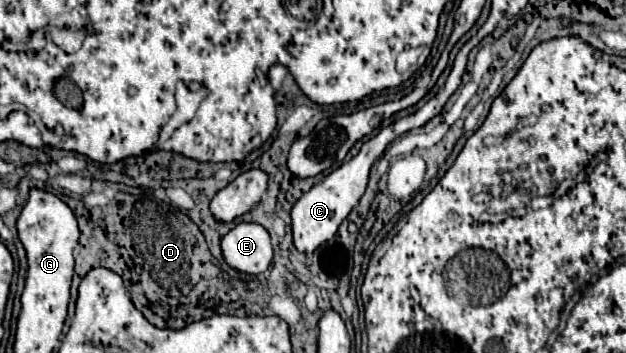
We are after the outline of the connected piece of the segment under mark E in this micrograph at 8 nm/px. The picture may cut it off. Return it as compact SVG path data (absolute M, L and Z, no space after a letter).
M241 222L221 240L225 262L245 274L261 274L271 266L273 248L269 232L259 224Z

